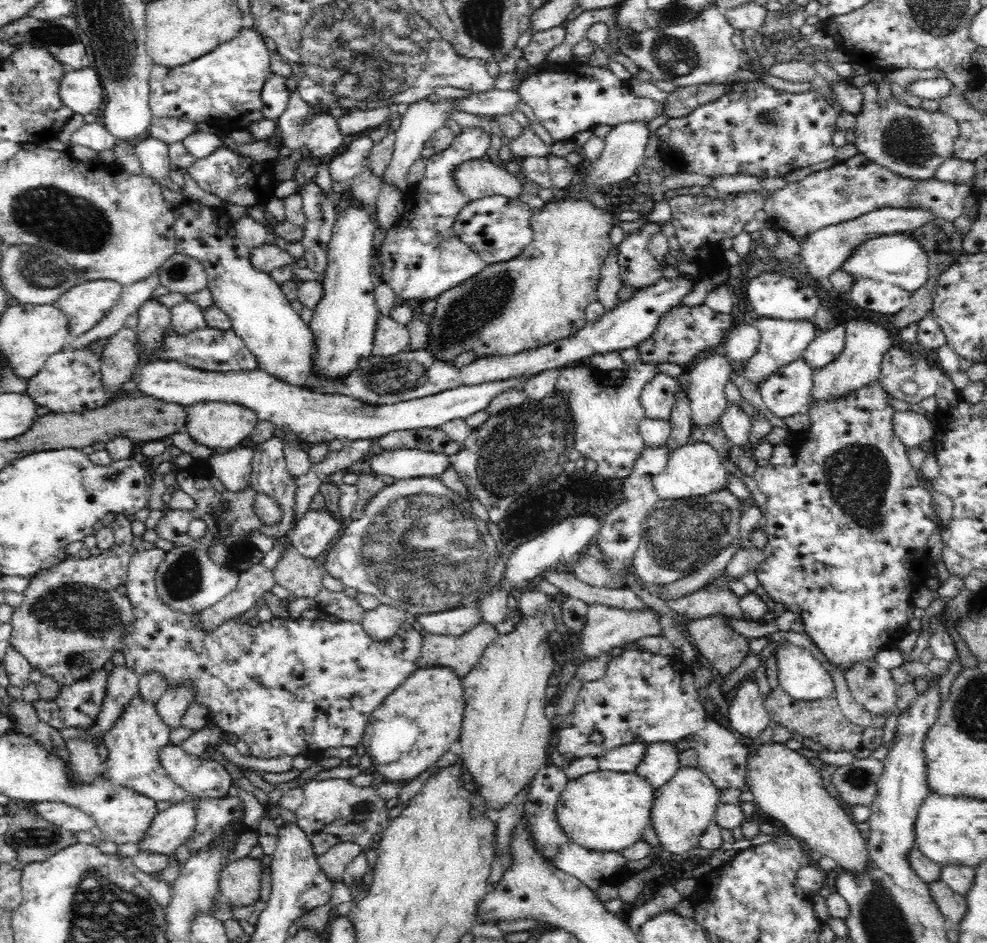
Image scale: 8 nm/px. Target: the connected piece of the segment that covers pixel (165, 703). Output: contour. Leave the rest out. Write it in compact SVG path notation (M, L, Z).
M183 685L170 687L169 690L158 700L156 710L164 724L174 730L181 726L181 720L184 712L194 700L194 687L192 685Z

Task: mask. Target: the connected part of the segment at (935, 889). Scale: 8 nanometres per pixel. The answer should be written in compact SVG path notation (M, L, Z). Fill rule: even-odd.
M934 881L927 883L932 895L932 901L938 906L949 925L956 926L962 918L967 908L966 896L954 892L945 882Z

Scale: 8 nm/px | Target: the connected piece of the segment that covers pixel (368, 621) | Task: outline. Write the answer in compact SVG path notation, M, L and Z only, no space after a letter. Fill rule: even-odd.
M379 604L376 608L365 611L359 624L373 640L386 641L399 633L402 624L406 622L406 616L408 611L392 605Z

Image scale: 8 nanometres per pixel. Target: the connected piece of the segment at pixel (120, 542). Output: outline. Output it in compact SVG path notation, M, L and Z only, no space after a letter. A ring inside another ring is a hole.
M117 513L110 526L114 529L114 544L107 551L95 557L82 559L78 555L68 555L60 564L39 570L29 578L24 590L23 601L12 613L10 620L13 632L10 638L11 648L20 652L32 669L41 671L42 675L52 676L61 686L68 686L87 678L92 672L101 670L116 652L125 652L125 629L136 619L132 603L128 598L128 566L135 553L132 523L127 516Z

